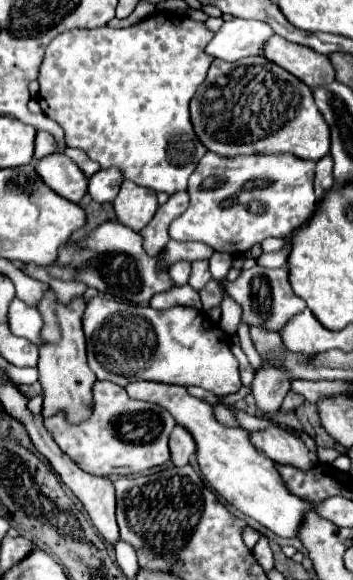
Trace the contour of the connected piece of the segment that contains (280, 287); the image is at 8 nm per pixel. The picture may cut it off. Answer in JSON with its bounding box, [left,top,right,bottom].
[221,267,305,333]

